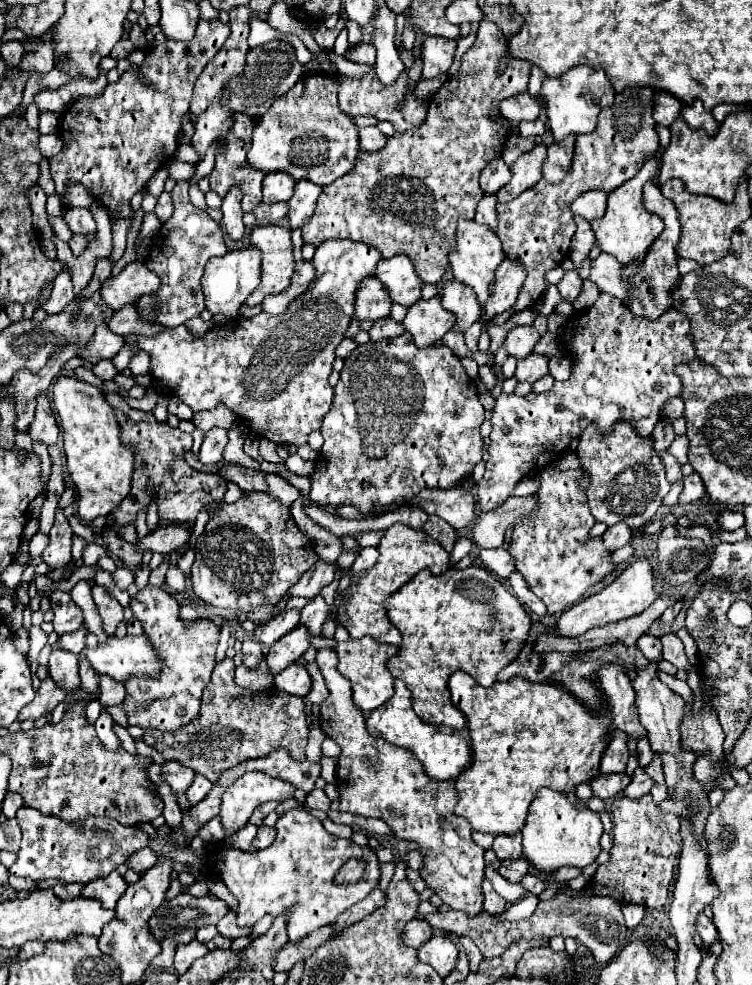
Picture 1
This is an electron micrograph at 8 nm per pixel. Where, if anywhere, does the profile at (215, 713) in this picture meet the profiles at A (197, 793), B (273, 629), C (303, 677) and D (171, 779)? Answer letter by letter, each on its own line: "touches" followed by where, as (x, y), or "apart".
A: touches (205, 777)
B: apart
C: touches (288, 693)
D: touches (183, 765)

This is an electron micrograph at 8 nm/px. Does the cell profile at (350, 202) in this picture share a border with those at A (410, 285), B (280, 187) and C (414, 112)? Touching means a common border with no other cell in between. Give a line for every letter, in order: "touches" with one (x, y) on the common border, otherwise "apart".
A: touches (410, 262)
B: apart
C: touches (421, 122)

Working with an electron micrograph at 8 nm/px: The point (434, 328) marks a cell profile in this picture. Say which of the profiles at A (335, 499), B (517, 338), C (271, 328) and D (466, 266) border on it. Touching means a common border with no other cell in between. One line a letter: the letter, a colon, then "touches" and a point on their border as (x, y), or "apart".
A: touches (414, 343)
B: apart
C: apart
D: apart

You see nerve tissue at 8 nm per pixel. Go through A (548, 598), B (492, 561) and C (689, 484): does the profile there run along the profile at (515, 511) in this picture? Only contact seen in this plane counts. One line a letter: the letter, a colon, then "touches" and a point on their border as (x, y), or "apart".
A: touches (522, 517)
B: touches (490, 548)
C: apart

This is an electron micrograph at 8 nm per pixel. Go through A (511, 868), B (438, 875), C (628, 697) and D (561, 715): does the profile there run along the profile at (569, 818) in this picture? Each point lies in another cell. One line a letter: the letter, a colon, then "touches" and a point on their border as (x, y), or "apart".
A: touches (528, 862)
B: apart
C: apart
D: touches (534, 797)

